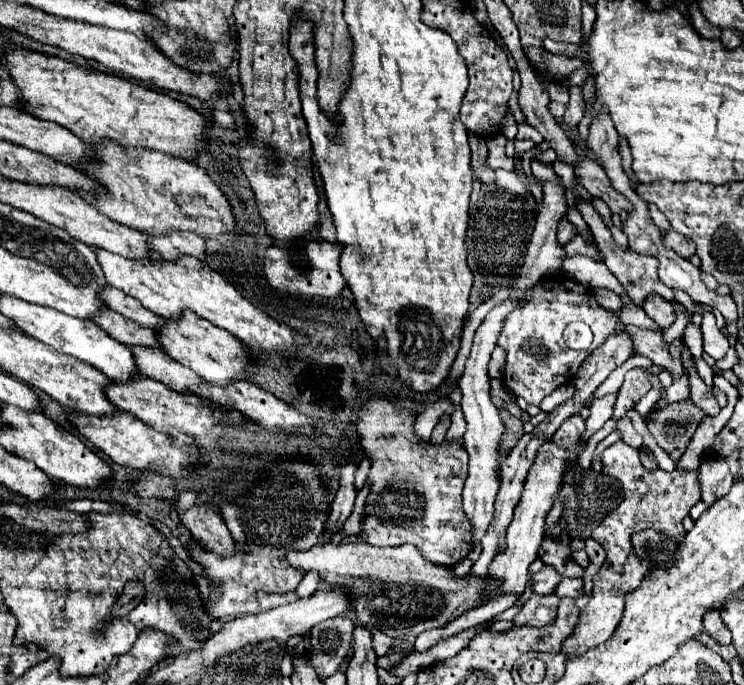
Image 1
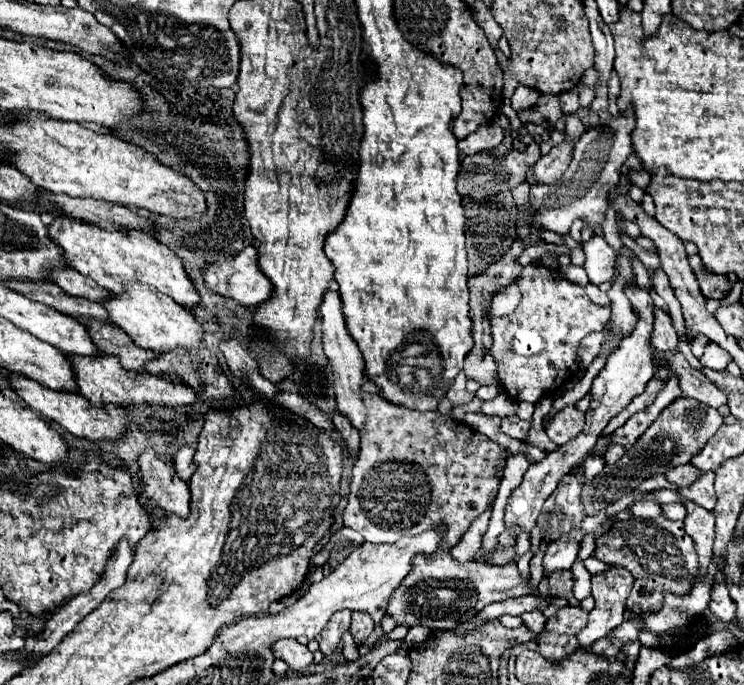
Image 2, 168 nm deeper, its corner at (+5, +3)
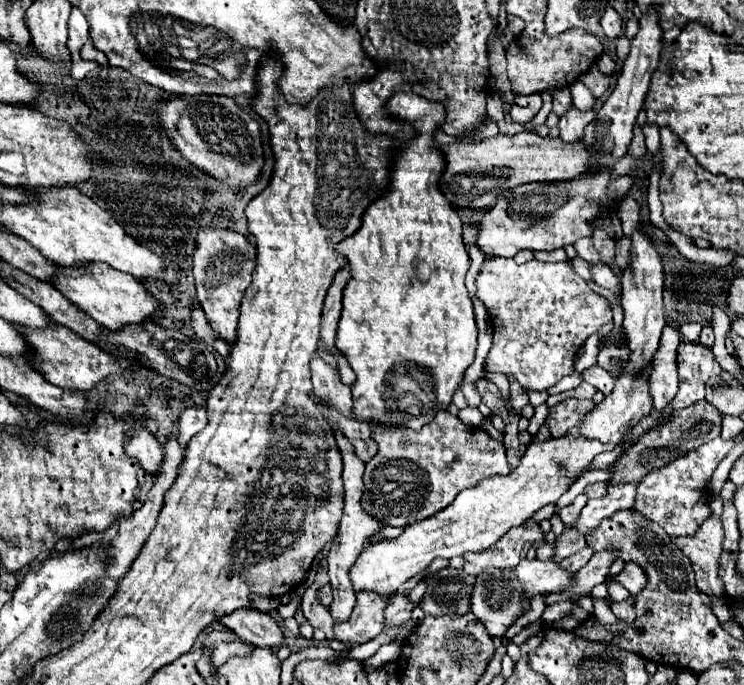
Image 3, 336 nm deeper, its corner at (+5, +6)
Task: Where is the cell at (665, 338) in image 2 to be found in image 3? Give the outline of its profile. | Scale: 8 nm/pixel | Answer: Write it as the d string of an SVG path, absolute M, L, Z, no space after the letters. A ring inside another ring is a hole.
M665 327L661 335L661 343L657 355L653 357L653 373L649 379L651 393L653 393L653 407L655 411L663 411L665 403L677 395L677 347L679 335L673 327Z

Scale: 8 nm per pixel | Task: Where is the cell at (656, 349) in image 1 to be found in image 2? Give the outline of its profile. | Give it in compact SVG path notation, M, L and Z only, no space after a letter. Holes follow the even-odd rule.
M681 352L669 358L669 370L673 370L673 376L679 378L681 396L695 398L711 408L719 408L727 402L725 394L715 384L711 384L705 374L693 370Z

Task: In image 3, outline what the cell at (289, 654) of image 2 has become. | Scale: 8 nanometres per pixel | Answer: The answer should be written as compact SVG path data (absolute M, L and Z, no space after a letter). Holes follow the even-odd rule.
M241 607L231 615L223 615L221 619L217 619L217 623L257 647L271 647L273 651L277 651L277 647L285 641L277 621L269 613L261 613L253 607Z

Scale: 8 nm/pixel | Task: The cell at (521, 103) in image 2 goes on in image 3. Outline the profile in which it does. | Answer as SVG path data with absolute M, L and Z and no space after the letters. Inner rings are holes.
M533 93L533 95L515 95L515 101L511 105L511 121L513 123L527 123L531 121L539 109L541 109L543 101L541 101L541 95L539 93Z

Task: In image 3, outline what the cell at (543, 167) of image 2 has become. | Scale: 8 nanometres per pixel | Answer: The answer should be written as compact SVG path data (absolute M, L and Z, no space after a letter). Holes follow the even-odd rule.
M571 107L565 115L559 117L559 129L561 129L561 139L565 143L575 143L577 139L583 137L585 125L589 125L595 119L595 111L579 111Z

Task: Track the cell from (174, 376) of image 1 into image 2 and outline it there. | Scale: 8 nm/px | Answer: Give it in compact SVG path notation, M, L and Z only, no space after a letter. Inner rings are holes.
M77 318L79 322L83 322L93 338L93 342L97 344L97 348L101 350L101 354L113 354L119 358L121 366L125 366L127 370L137 370L137 372L145 372L147 364L155 358L155 354L151 350L139 348L129 334L125 334L119 326L113 324L105 324L99 322L95 318Z

